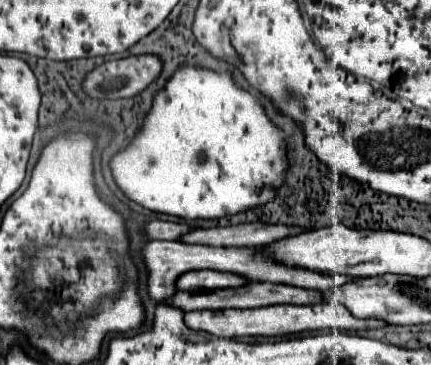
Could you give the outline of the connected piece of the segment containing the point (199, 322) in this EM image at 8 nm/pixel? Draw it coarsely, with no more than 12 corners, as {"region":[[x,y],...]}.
{"region":[[344,306],[198,310],[190,330],[218,338],[366,330]]}

